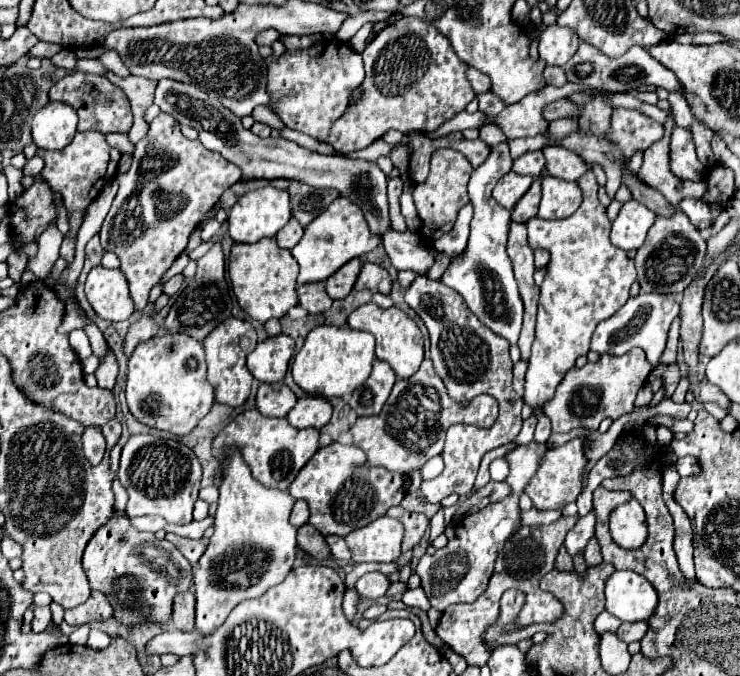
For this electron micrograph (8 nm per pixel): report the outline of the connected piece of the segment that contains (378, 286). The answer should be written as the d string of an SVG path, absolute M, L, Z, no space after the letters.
M365 263L361 273L359 273L359 279L355 283L355 291L361 291L361 289L371 289L371 291L389 295L391 277L383 267L379 267L375 263Z

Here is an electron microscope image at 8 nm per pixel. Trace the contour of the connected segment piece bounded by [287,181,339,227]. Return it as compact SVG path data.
M291 181L287 191L291 195L291 213L303 227L309 225L329 207L333 199L339 197L335 189L315 189L299 181Z

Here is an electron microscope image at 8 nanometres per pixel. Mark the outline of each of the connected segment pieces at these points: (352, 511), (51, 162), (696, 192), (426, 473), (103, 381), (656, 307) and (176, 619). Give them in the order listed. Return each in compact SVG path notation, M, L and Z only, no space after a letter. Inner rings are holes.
M335 441L327 447L321 447L307 461L307 467L303 467L291 483L289 493L295 499L305 499L309 503L309 523L325 537L345 537L351 531L361 529L377 517L385 515L389 507L399 505L405 497L405 477L395 475L383 467L367 467L365 455L359 451L359 447L345 447Z
M99 131L77 133L75 139L63 151L41 151L41 149L37 149L35 155L45 161L41 177L51 185L51 189L55 193L59 193L63 197L63 205L67 207L69 213L71 211L85 213L87 205L113 179L113 171L117 175L115 167L117 167L119 157L121 157L117 149L113 155L113 147L109 147L109 143L105 141L105 135L101 135Z
M669 115L665 123L665 137L659 143L653 143L643 155L643 167L639 171L639 181L649 187L661 191L669 203L677 205L683 197L701 199L707 193L707 185L703 181L681 181L669 169L669 137L675 123Z
M437 455L437 457L431 457L421 469L421 477L423 477L423 481L429 481L429 479L433 479L433 477L437 477L441 471L443 471L443 459L441 459L441 455Z
M107 351L105 359L101 361L101 365L99 365L97 373L95 373L95 377L97 377L97 383L99 383L101 389L111 391L115 387L115 381L117 381L117 361L115 361L115 355L111 351Z
M639 293L637 297L629 299L623 309L619 309L611 319L605 319L597 325L593 339L591 339L591 351L603 355L625 355L629 349L639 347L645 351L647 361L657 367L657 361L665 349L667 333L673 323L673 319L679 315L679 303L673 295L661 295L661 293Z
M193 591L175 595L173 625L175 625L175 629L181 629L181 631L191 631L195 627L195 595L193 595Z

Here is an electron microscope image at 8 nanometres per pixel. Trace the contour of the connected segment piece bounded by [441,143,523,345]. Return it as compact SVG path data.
M507 143L491 149L487 161L477 167L469 179L469 199L473 203L473 221L471 221L471 237L469 245L459 259L455 257L449 269L443 273L441 281L463 295L471 313L479 317L483 325L487 325L493 333L507 339L511 345L517 343L521 333L523 319L523 301L517 291L517 281L513 277L511 261L507 255L507 231L509 231L509 211L499 207L491 197L493 185L511 171L513 159L509 157Z

